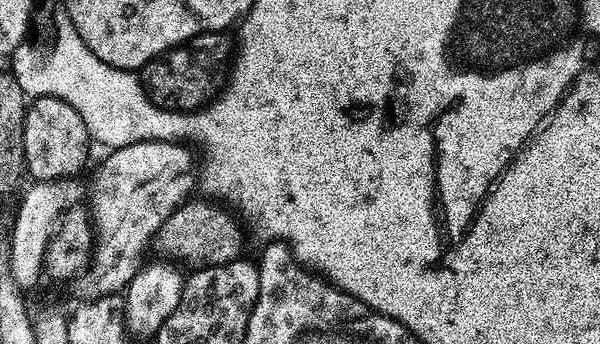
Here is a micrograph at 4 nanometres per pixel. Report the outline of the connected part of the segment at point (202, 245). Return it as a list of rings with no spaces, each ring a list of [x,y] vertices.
[[[203,198],[198,199],[184,201],[162,223],[155,233],[153,248],[163,252],[164,259],[173,262],[183,260],[191,265],[189,266],[191,268],[223,265],[238,259],[242,255],[242,227],[237,222],[238,227],[236,226],[233,220],[234,215],[222,205]]]

